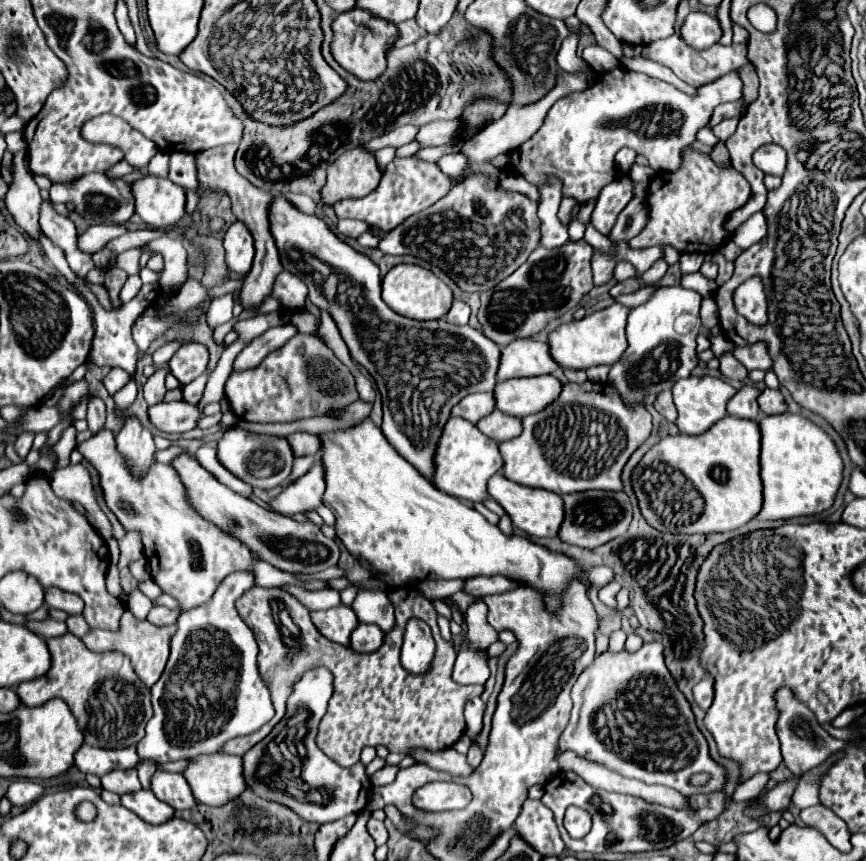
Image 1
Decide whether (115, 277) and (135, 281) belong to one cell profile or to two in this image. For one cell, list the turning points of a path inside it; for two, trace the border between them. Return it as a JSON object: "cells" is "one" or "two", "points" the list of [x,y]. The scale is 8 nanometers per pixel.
{"cells":"two","points":[[123,302],[120,301],[120,289],[122,289],[124,283],[126,283],[126,279],[128,279],[129,276]]}

